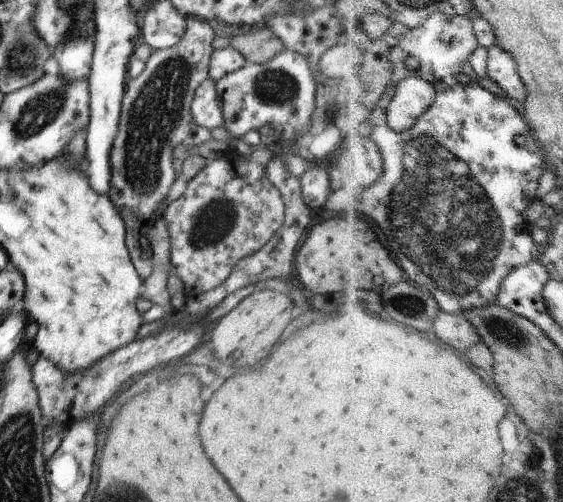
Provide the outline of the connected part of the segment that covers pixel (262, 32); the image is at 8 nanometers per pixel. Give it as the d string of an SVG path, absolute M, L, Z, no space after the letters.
M264 26L245 29L231 38L230 46L245 57L246 63L251 64L266 63L285 48L283 41Z

